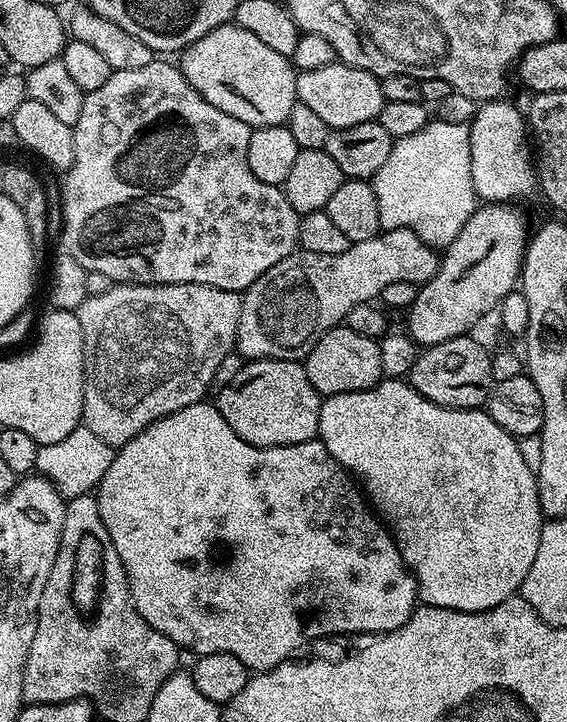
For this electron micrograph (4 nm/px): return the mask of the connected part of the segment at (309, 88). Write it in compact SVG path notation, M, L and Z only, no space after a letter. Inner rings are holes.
M334 63L318 70L306 70L296 77L296 98L299 103L310 106L329 130L362 126L362 122L376 120L384 105L380 85L381 77L370 74L358 66Z

